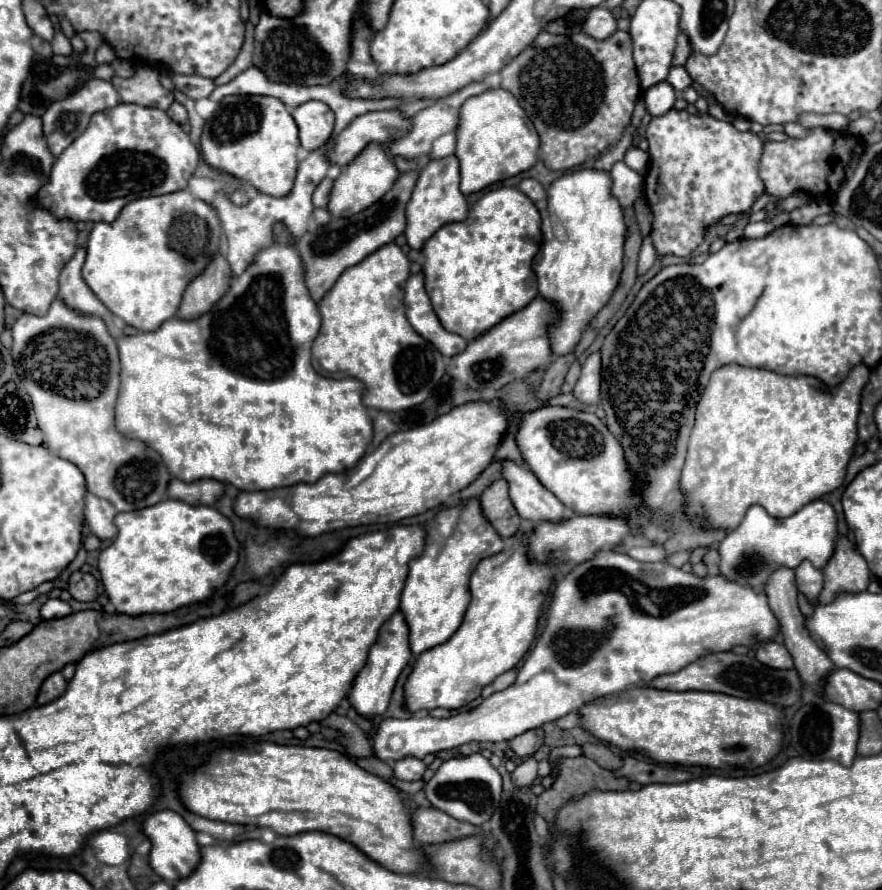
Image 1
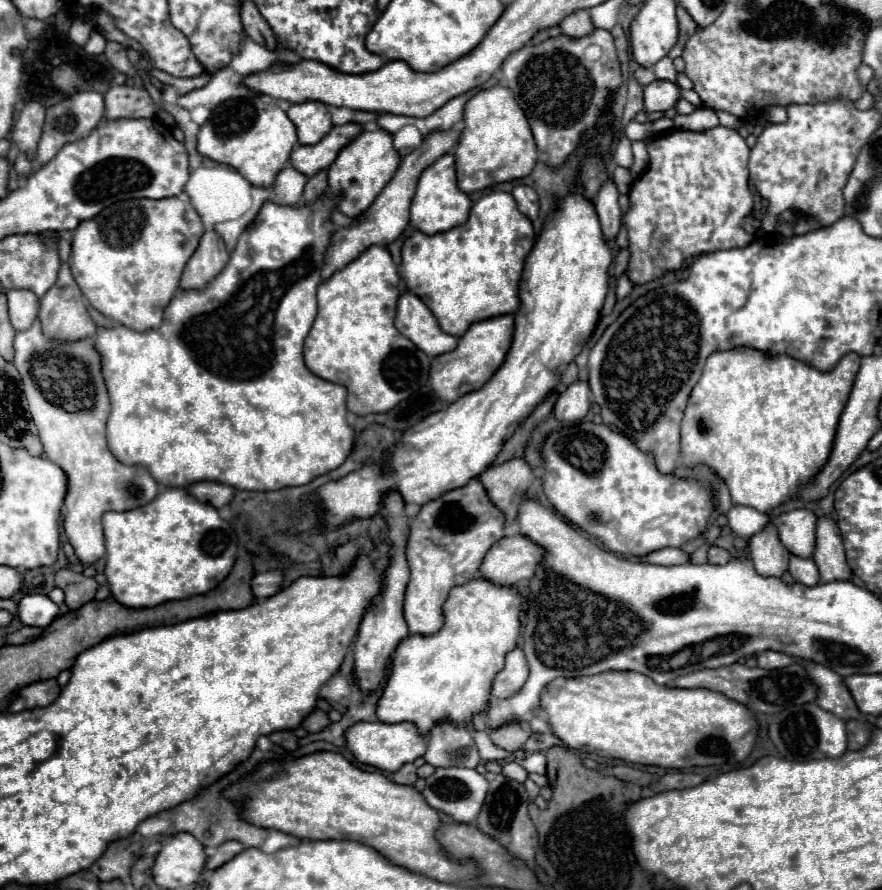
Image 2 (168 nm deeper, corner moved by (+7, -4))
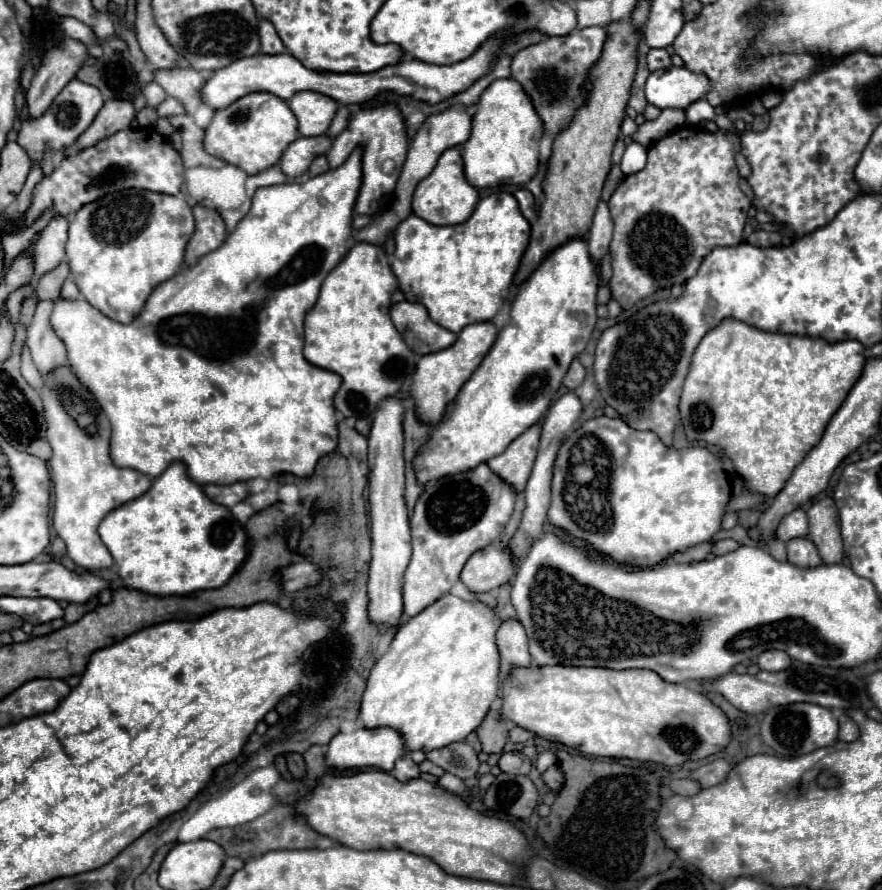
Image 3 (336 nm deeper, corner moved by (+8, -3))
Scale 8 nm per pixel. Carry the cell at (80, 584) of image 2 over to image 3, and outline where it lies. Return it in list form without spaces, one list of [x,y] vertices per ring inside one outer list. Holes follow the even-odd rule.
[[[71,603],[71,605],[65,609],[65,621],[67,621],[67,623],[79,621],[83,615],[85,615],[85,605],[83,605],[83,603]]]

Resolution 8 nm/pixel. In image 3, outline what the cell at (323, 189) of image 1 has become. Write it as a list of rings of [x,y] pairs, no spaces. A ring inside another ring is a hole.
[[[317,157],[313,163],[311,163],[311,167],[309,167],[309,177],[317,177],[317,175],[323,175],[325,171],[329,171],[329,163],[327,163],[327,159],[325,157]]]

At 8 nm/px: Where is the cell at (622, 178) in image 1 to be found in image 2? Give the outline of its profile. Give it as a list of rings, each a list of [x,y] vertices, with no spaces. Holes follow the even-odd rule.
[[[606,180],[604,186],[600,188],[598,196],[594,198],[594,208],[602,226],[602,234],[606,240],[616,238],[618,230],[620,230],[620,206],[618,206],[618,190],[616,184],[612,180]]]

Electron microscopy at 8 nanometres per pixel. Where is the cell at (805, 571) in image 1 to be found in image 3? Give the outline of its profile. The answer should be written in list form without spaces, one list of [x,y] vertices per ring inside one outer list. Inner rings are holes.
[[[791,539],[787,541],[789,563],[797,563],[797,567],[817,567],[821,565],[821,557],[815,545],[809,539]]]

